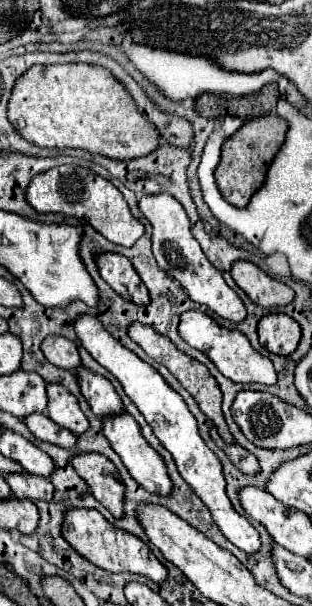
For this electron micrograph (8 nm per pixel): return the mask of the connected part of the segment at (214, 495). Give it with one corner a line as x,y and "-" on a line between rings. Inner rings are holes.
85,315
85,317
77,319
75,333
79,337
79,343
91,353
91,357
101,367
105,367
111,375
115,375
119,379
119,383
123,385
123,391
127,393
127,397
143,413
147,423
153,427
153,433
163,443
163,447
173,455
181,477
191,485
191,489
195,493
199,493
199,497
211,509
211,515
213,515
215,523
219,525
221,533
233,545
243,549
245,553
257,553
261,549
261,537
255,531
255,527
233,509
233,505
231,505
231,501
225,493
227,483
225,483
225,475
223,475
223,465
217,459
217,455
207,447
207,443
201,439
199,425
197,425
193,413
187,409
181,395
177,391
173,391
165,383
165,379
151,365
141,361
133,351
125,349
117,339
113,339
109,335
109,331
101,325
101,321
97,321
95,317

